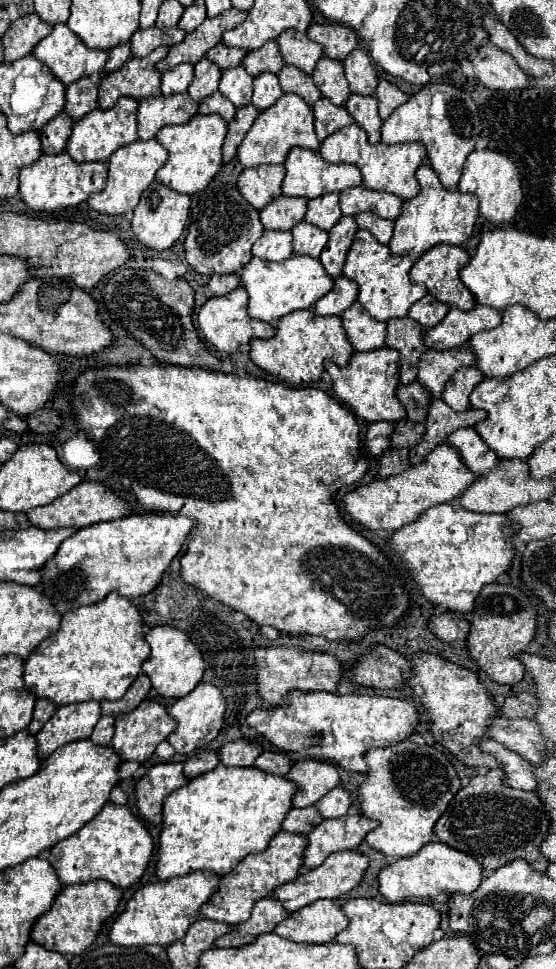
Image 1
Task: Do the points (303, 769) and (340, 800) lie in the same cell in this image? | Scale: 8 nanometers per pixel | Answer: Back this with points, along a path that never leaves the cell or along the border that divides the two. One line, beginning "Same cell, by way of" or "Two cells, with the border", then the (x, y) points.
Two cells, with the border (315, 806), (317, 801), (321, 800), (330, 790), (341, 785)

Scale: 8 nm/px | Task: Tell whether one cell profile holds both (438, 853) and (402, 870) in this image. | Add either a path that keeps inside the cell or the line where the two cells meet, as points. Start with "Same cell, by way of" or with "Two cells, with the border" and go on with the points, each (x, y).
Same cell, by way of (422, 856)

